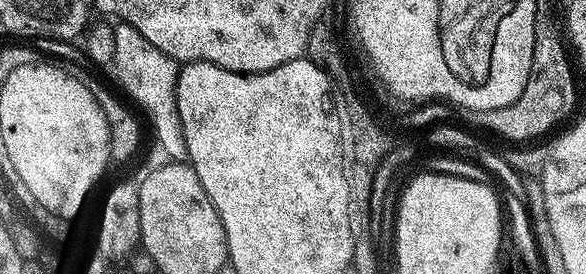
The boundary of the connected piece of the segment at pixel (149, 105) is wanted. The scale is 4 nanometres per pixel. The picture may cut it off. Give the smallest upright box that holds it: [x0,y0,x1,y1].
[114,23,188,163]

